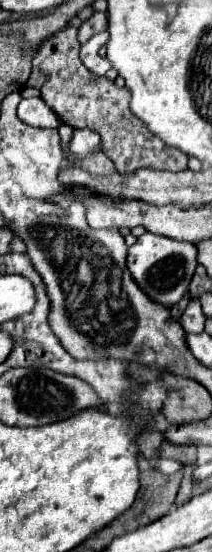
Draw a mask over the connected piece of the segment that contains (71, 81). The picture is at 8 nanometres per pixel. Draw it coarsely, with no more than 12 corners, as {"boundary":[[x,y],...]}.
{"boundary":[[77,28],[41,42],[27,86],[97,130],[119,172],[187,170],[131,114],[131,92],[81,64]]}

